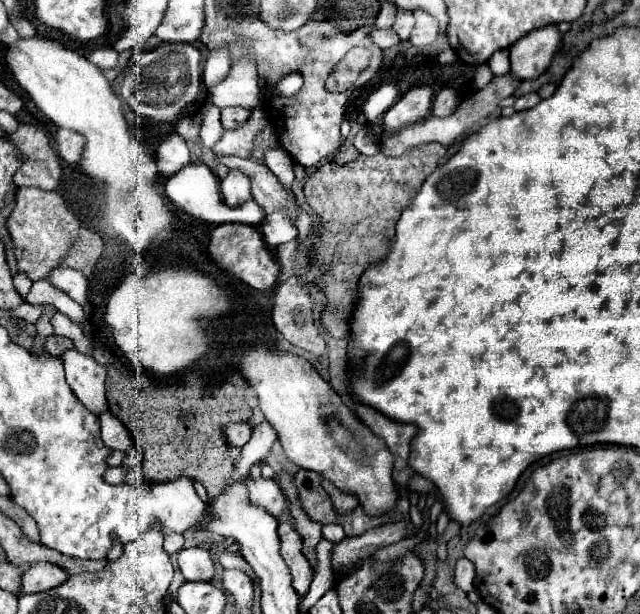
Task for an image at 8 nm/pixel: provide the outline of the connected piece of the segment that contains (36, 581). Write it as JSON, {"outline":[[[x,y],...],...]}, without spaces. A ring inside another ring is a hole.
{"outline":[[[38,562],[28,568],[28,572],[22,574],[22,590],[24,594],[34,594],[34,592],[46,592],[48,588],[60,586],[62,580],[66,580],[68,574],[62,572],[58,566]]]}

